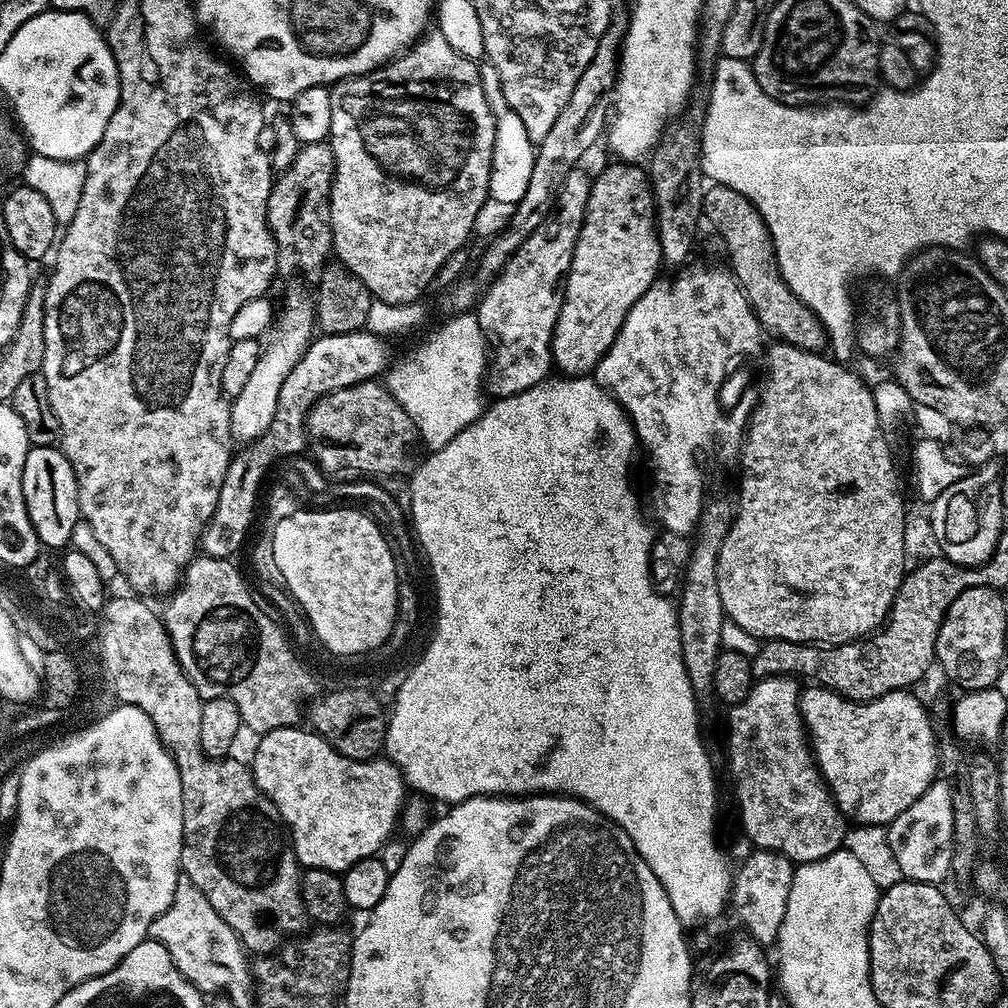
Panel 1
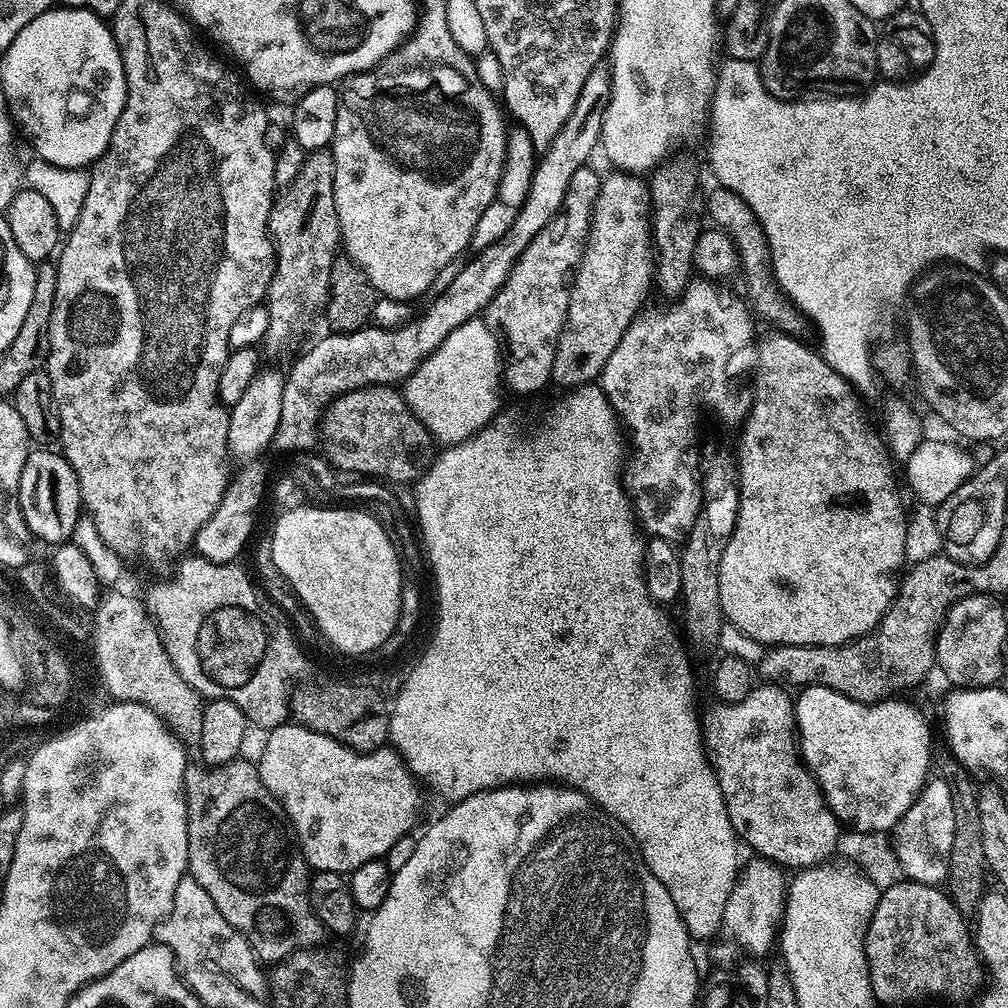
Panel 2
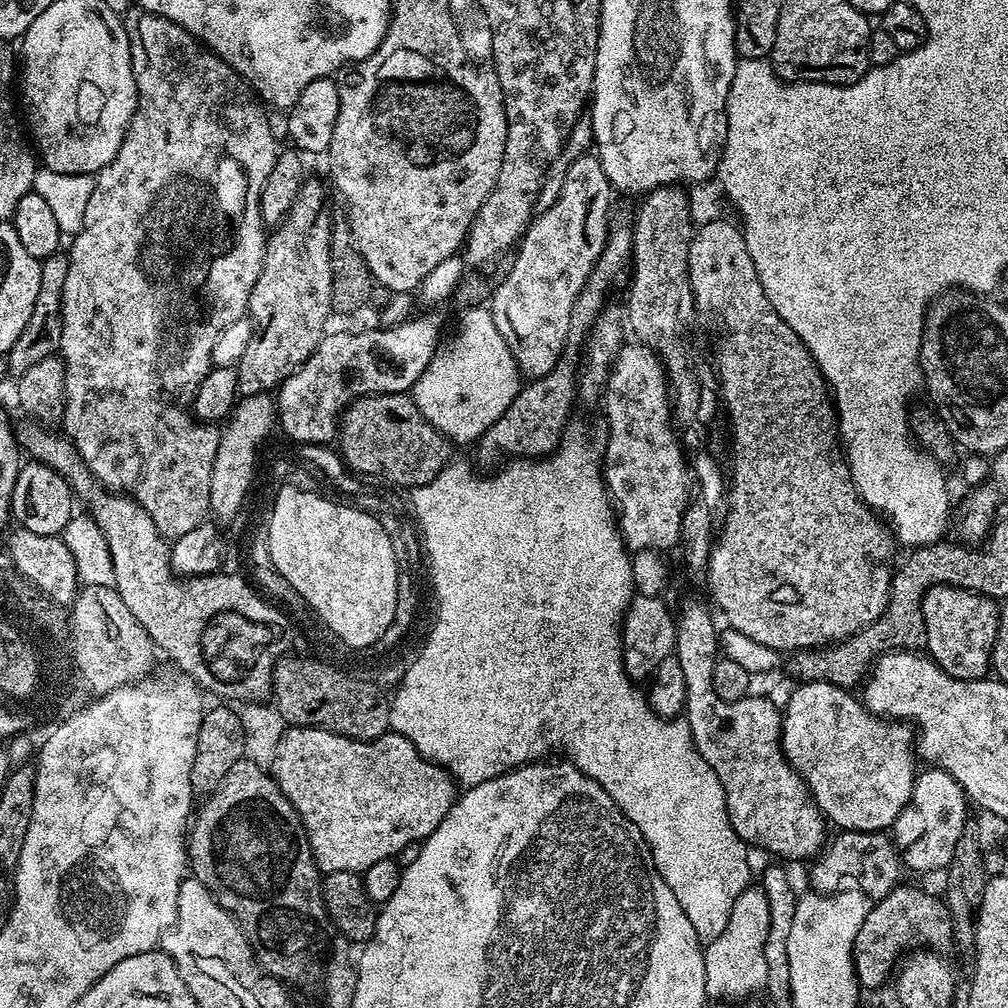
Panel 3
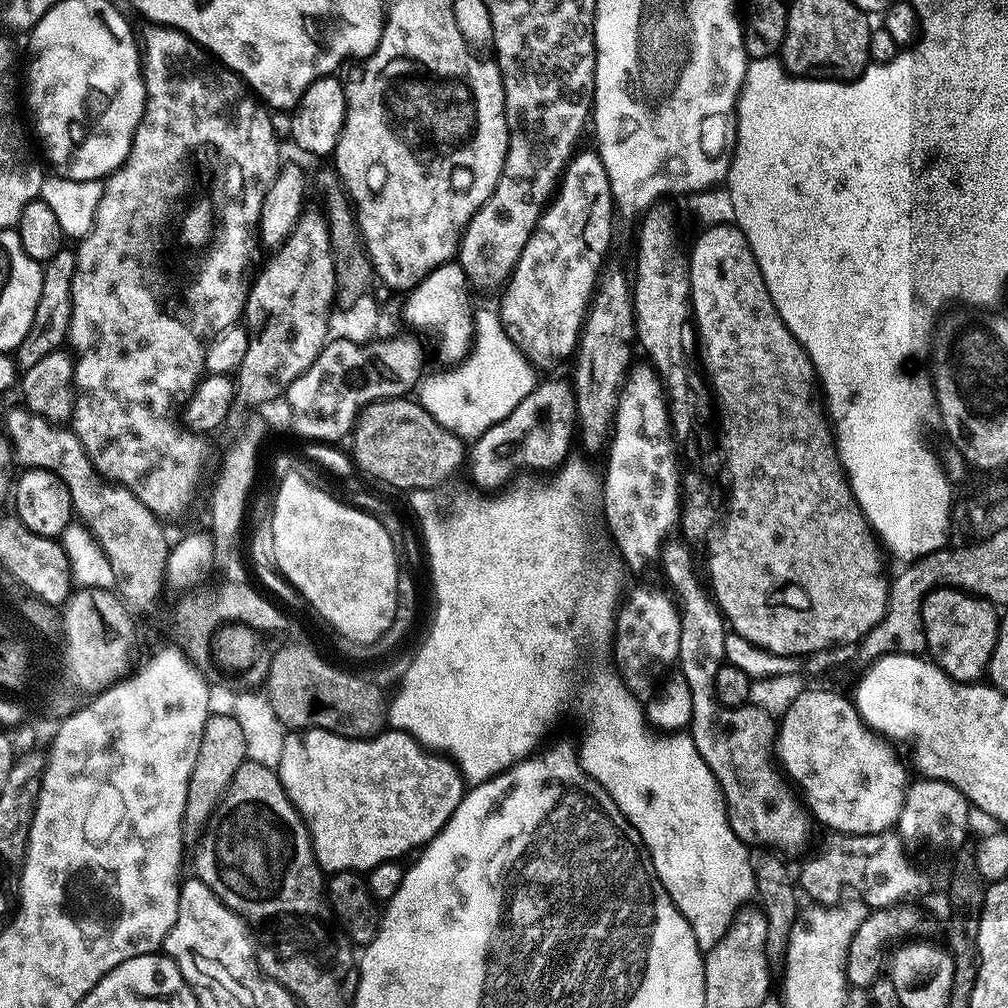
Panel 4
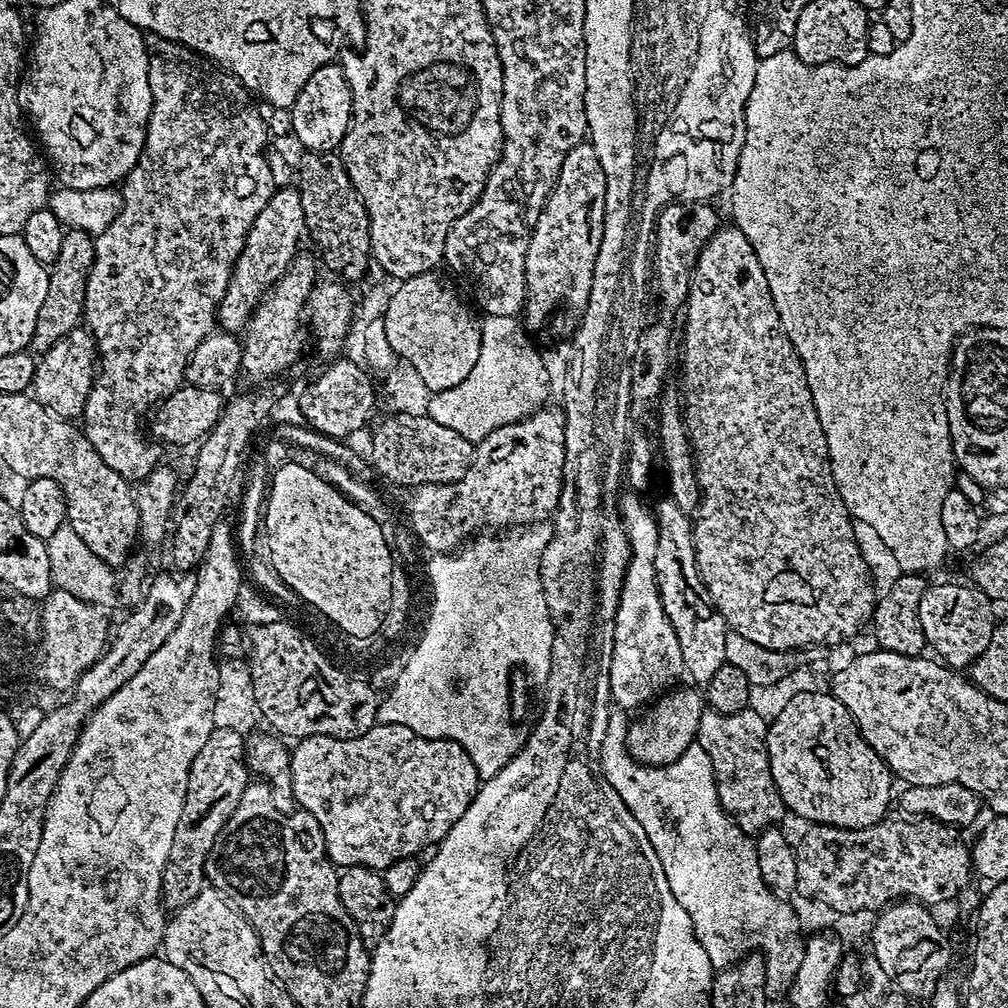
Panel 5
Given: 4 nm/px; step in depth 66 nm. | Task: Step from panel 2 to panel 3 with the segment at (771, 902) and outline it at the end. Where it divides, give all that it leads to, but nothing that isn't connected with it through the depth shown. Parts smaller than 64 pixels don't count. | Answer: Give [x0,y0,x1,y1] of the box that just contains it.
[703,886,770,1000]

